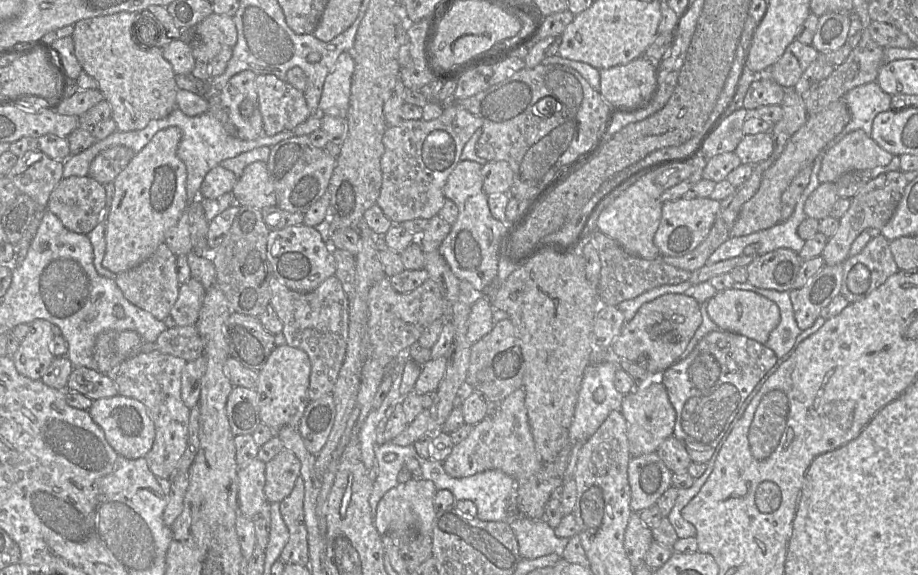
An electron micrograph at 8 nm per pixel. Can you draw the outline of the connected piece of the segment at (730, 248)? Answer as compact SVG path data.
M821 153L814 161L812 174L810 177L810 182L803 191L801 197L799 198L795 210L790 218L785 221L780 221L778 224L774 225L771 228L761 230L746 236L740 237L730 237L728 240L723 242L708 258L707 265L712 265L720 261L732 259L741 255L764 255L769 252L773 252L777 249L790 249L797 253L801 251L805 244L805 240L800 238L798 235L798 227L803 220L807 218L807 215L804 212L804 202L809 197L809 195L820 186L820 181L818 179L818 173L821 168L821 161L824 153Z

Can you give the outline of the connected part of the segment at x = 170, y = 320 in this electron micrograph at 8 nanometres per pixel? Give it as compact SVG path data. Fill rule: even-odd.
M191 277L179 286L177 301L163 320L167 328L195 325L206 290L198 280Z

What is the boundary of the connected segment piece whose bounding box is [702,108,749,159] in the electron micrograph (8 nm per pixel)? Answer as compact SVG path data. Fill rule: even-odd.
M737 109L723 120L720 126L705 141L702 156L710 159L718 154L734 152L743 139L743 125L749 117L749 111Z

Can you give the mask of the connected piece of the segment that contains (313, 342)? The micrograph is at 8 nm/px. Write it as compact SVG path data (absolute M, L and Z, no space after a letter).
M272 275L270 305L282 322L286 343L303 350L311 364L308 398L310 401L331 394L343 364L348 338L349 303L338 278L334 275L311 292L296 292Z

